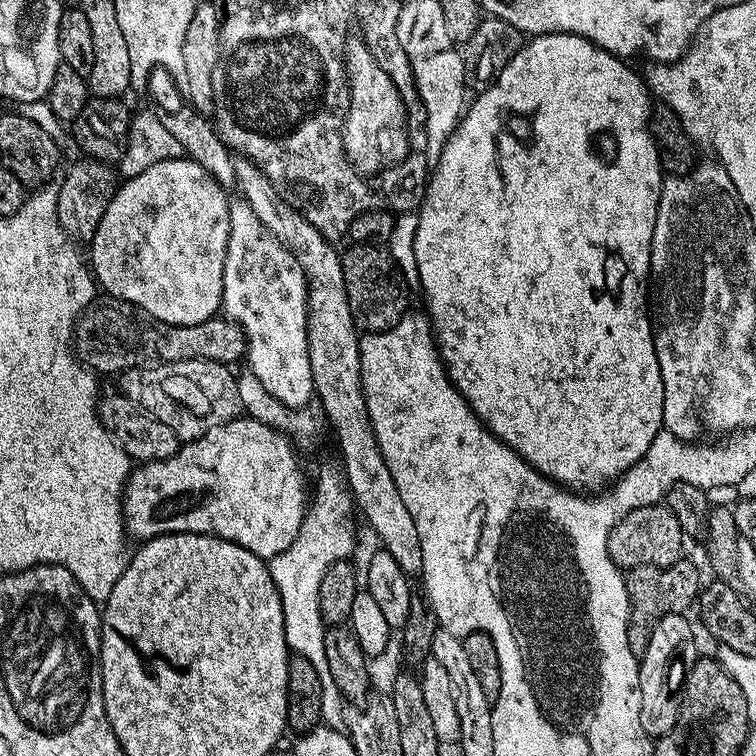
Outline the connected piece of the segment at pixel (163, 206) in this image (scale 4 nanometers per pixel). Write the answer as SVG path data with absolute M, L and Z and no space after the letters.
M189 158L158 162L158 166L150 166L150 170L142 170L142 174L127 177L117 187L116 193L109 200L102 214L102 222L98 222L98 230L93 234L90 247L90 267L92 275L99 287L109 292L111 299L132 305L158 324L173 324L174 326L198 326L198 322L213 319L221 311L220 295L222 294L222 274L226 266L226 250L230 238L230 214L228 213L229 193L218 181L206 172L198 162Z

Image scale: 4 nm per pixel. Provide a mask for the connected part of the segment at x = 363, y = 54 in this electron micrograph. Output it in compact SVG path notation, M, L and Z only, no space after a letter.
M349 39L346 45L348 73L348 119L344 121L344 152L361 174L377 174L403 163L409 156L408 132L404 129L406 102L394 82L378 66L363 39Z

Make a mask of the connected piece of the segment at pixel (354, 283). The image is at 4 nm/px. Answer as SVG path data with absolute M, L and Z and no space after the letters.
M352 244L342 252L342 274L346 278L346 298L350 302L350 314L357 329L369 332L385 332L409 311L408 284L400 268L387 256L384 248L365 244Z

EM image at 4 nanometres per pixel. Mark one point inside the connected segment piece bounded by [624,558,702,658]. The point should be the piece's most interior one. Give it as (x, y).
(653, 592)

